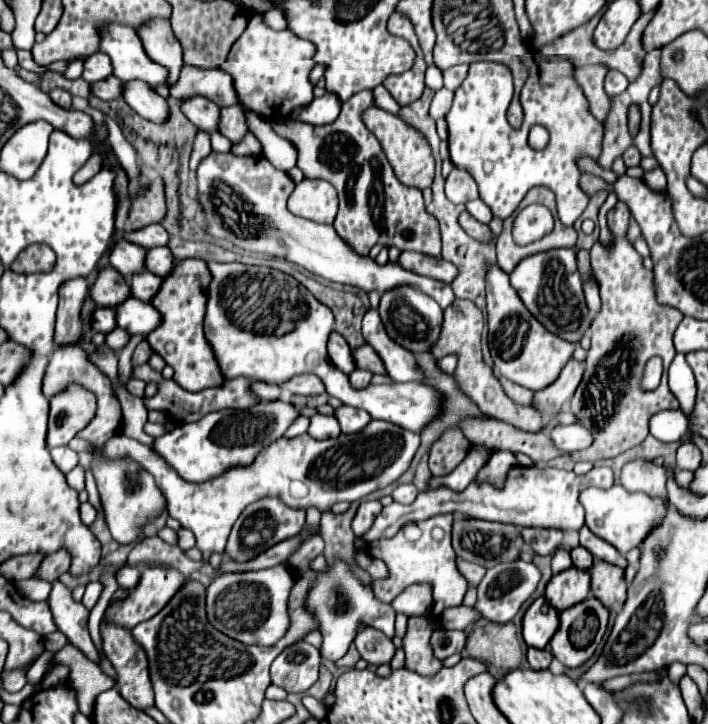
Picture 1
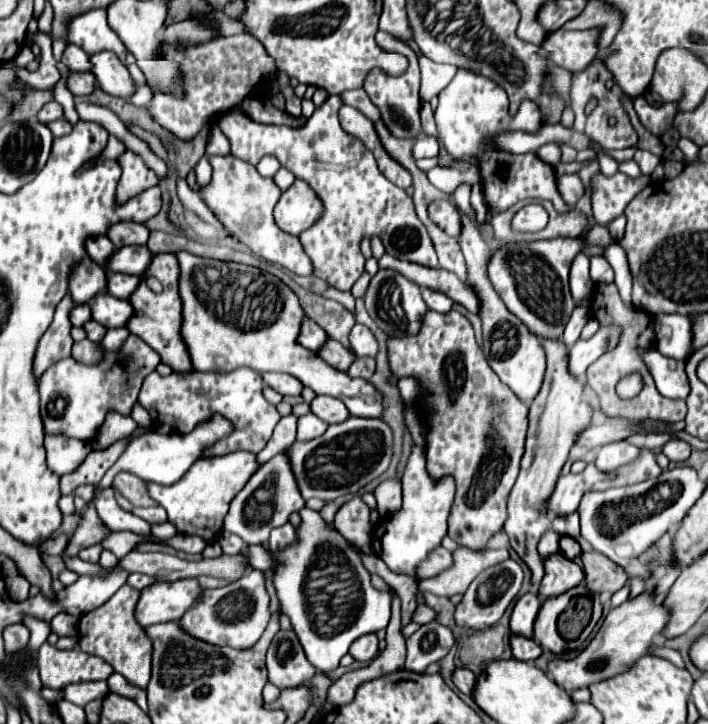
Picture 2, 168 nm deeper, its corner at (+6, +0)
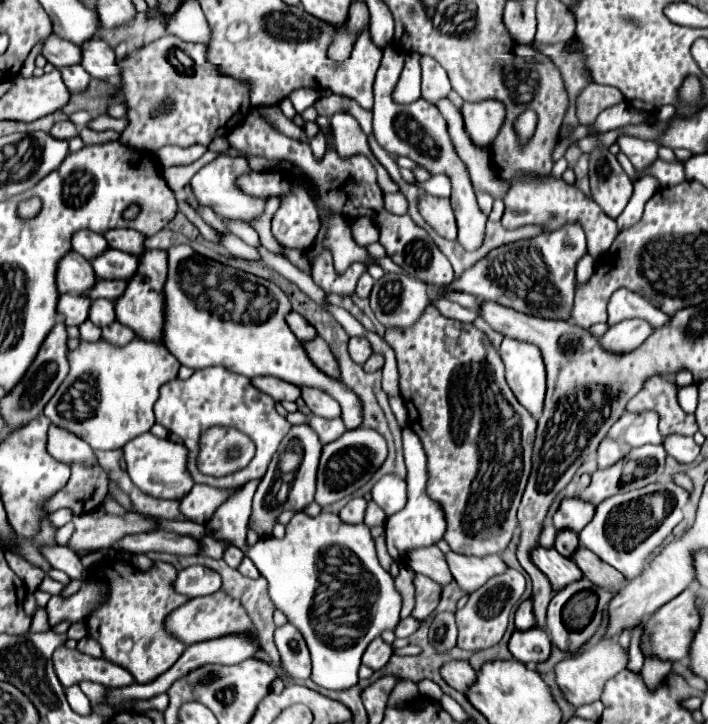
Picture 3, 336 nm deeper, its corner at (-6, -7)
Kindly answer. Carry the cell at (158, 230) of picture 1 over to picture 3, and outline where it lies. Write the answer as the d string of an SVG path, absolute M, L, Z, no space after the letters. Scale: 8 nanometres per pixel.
M112 228L112 230L104 232L104 238L106 238L110 248L116 248L120 252L128 252L128 254L134 254L134 256L144 252L144 236L136 230Z

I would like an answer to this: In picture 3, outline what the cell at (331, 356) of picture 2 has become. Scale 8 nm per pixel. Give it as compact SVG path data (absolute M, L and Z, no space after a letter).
M316 336L308 342L302 342L304 346L304 352L308 352L308 358L312 360L312 364L316 364L316 368L320 368L326 376L332 376L332 378L338 378L338 362L334 358L334 354L328 350L328 344Z

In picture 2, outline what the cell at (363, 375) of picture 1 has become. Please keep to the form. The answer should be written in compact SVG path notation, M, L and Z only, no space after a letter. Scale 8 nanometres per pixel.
M360 357L356 359L350 369L348 369L348 375L350 377L362 377L362 379L372 379L376 371L376 361L372 357Z

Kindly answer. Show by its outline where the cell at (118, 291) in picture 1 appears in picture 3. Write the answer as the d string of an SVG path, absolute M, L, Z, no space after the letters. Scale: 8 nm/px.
M68 252L64 260L60 260L56 268L56 286L60 294L74 292L74 294L84 294L88 292L96 282L96 274L92 270L92 264L84 260L76 252Z

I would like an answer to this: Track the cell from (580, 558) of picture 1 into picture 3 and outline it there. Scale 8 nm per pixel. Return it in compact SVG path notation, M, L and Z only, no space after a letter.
M560 530L560 532L556 534L556 544L554 544L554 548L556 548L562 556L570 558L572 552L578 548L578 534L572 532L572 530Z

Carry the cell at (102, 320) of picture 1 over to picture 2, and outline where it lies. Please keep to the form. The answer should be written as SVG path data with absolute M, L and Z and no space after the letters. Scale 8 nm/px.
M76 305L70 313L70 321L74 327L84 327L84 323L88 323L90 319L92 319L90 305Z

